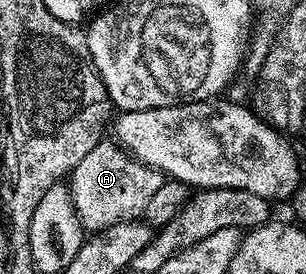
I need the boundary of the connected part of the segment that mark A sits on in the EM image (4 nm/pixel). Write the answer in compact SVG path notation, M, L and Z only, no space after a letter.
M100 140L99 145L93 147L93 151L89 151L89 155L85 155L85 159L81 159L81 163L77 163L75 170L69 174L75 214L88 234L100 233L105 227L113 227L113 223L142 218L149 199L165 180L158 169L149 167L143 161L136 161L118 144L108 141Z

